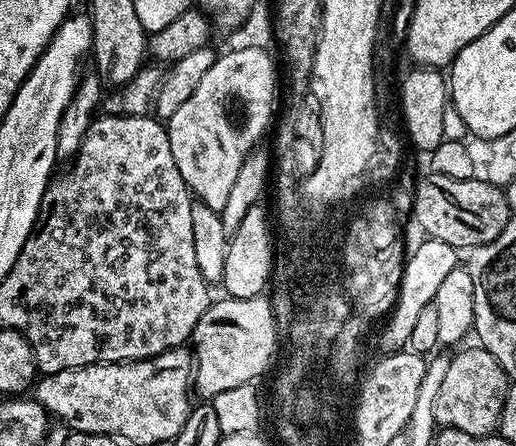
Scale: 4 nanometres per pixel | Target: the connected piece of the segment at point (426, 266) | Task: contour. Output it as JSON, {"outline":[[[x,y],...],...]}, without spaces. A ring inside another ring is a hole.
{"outline":[[[428,238],[422,239],[422,241],[422,244],[413,253],[408,253],[407,259],[404,261],[397,301],[384,321],[384,324],[386,323],[385,333],[381,336],[381,344],[385,347],[386,353],[402,351],[408,345],[411,329],[414,328],[418,315],[423,311],[423,306],[432,304],[435,290],[439,290],[443,278],[447,278],[447,274],[451,274],[451,270],[455,270],[459,266],[458,249],[447,246],[447,242]]]}

